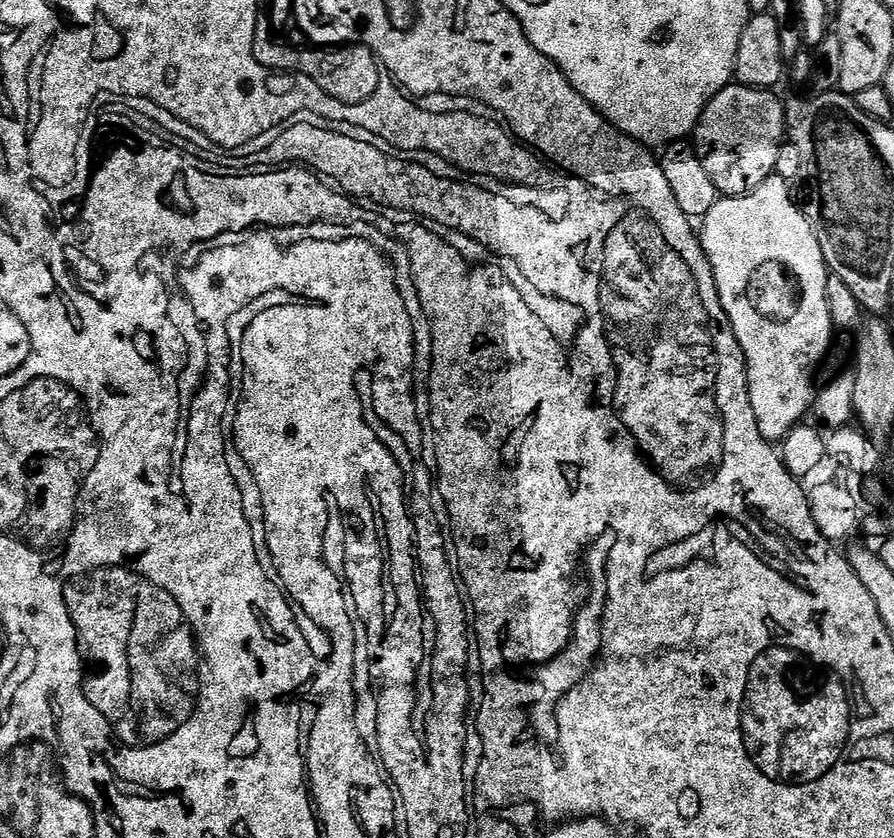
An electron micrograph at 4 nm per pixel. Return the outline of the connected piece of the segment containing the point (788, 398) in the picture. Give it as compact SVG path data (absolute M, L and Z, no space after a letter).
M769 182L758 186L754 192L739 198L717 199L716 206L709 210L707 216L703 217L704 229L701 227L698 232L700 244L704 247L704 253L707 254L714 273L714 282L718 286L720 300L724 303L724 311L728 315L727 323L730 328L732 326L732 332L736 335L741 350L744 351L745 358L743 357L743 359L746 361L748 369L750 402L754 406L754 414L758 418L758 430L762 430L764 437L770 442L783 441L785 436L805 419L803 418L804 408L811 409L813 407L812 375L819 370L820 360L827 358L828 351L832 348L832 332L834 333L834 323L830 312L830 302L828 301L830 269L826 258L822 254L820 238L816 235L813 225L811 223L804 224L803 214L796 209L794 201L788 200L788 188L789 185L784 182Z

